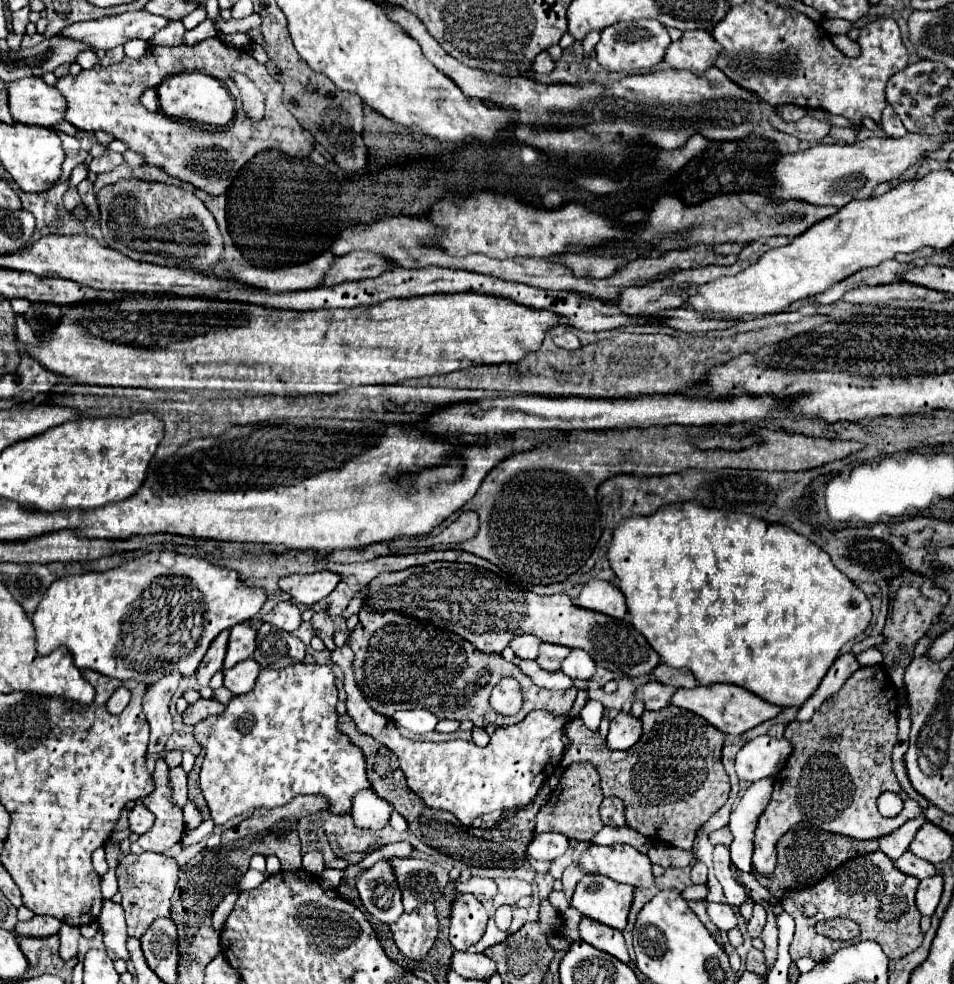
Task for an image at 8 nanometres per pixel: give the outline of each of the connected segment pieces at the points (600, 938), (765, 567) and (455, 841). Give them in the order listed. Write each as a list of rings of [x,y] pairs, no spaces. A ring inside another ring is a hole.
[[[583,917],[581,923],[579,923],[579,935],[585,943],[589,943],[589,945],[617,957],[623,963],[629,963],[629,953],[627,953],[621,931]]]
[[[675,503],[661,507],[659,513],[649,517],[629,517],[619,523],[613,531],[613,543],[609,547],[609,563],[619,579],[619,589],[627,597],[627,609],[631,615],[633,627],[649,641],[649,645],[659,653],[663,663],[671,667],[687,667],[695,675],[701,685],[709,683],[733,683],[739,685],[757,697],[773,703],[777,707],[801,707],[821,685],[825,673],[839,657],[841,647],[861,635],[873,617],[871,603],[865,593],[849,581],[829,559],[829,555],[811,543],[807,537],[797,535],[795,531],[787,529],[785,525],[771,525],[763,519],[745,515],[745,513],[725,513],[719,509],[705,509],[697,503]]]
[[[345,713],[339,715],[339,731],[343,731],[363,753],[367,759],[367,775],[369,781],[373,785],[373,791],[389,801],[389,805],[393,805],[393,809],[397,813],[401,813],[409,825],[409,831],[413,835],[417,835],[425,845],[439,849],[441,853],[447,853],[449,857],[469,865],[469,867],[503,867],[503,869],[515,869],[521,867],[525,857],[527,857],[527,845],[533,839],[533,825],[535,825],[535,817],[541,809],[541,805],[545,805],[545,801],[549,799],[549,785],[545,783],[541,787],[541,791],[537,793],[535,801],[529,807],[521,807],[521,809],[511,809],[505,811],[503,817],[497,821],[495,827],[491,829],[481,829],[481,827],[465,827],[457,821],[457,817],[453,817],[449,811],[441,811],[441,809],[429,809],[427,805],[423,805],[423,801],[409,789],[405,775],[401,773],[399,761],[395,757],[393,751],[385,749],[379,741],[375,741],[371,735],[361,733],[355,725],[355,721]],[[485,841],[485,845],[483,845]]]

